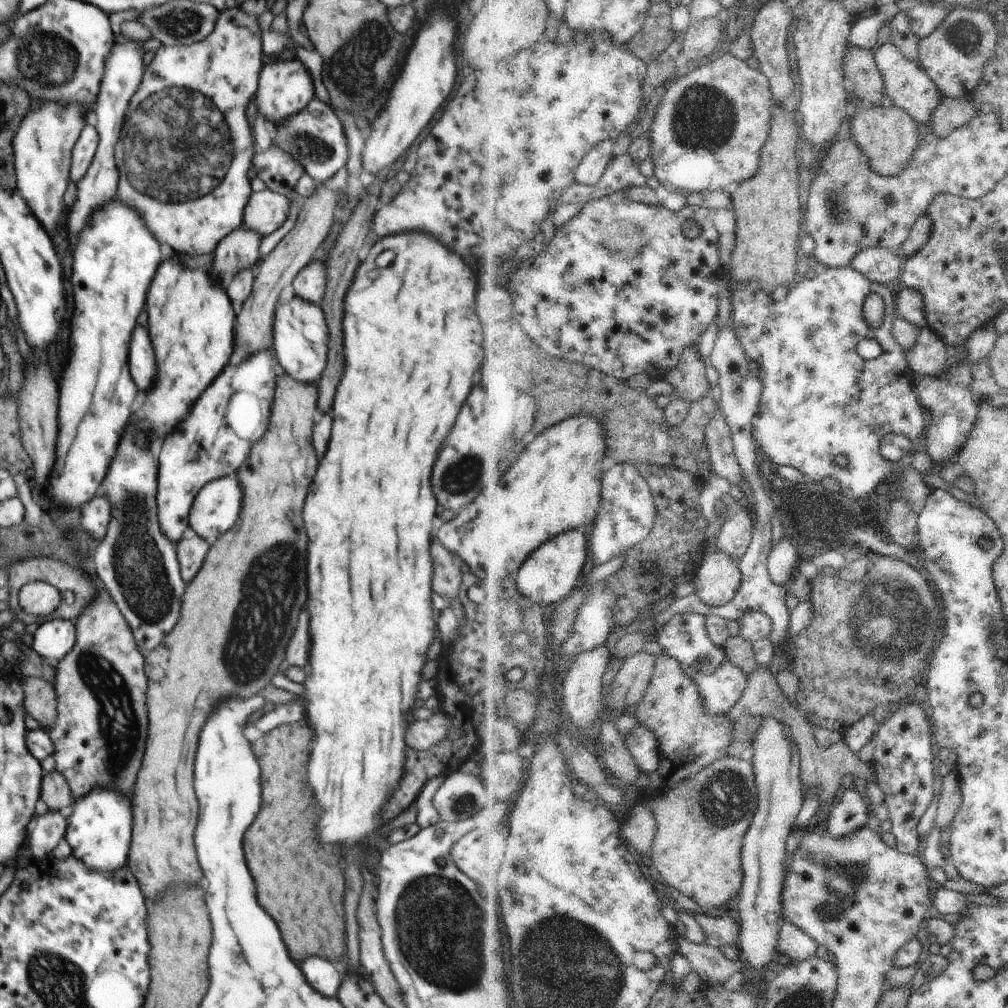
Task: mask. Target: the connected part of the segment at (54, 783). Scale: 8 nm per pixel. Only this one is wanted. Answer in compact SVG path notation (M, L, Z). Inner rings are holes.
M56 769L47 772L41 778L41 798L48 806L48 811L67 812L73 801L71 788L66 777Z

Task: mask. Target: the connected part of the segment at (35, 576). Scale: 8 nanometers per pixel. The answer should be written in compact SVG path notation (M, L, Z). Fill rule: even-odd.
M28 557L20 561L14 561L11 565L7 566L6 570L8 573L7 586L10 606L9 612L14 619L20 620L24 626L27 624L41 625L44 620L52 619L66 619L74 622L87 605L93 601L93 597L97 594L97 588L93 583L93 578L90 575L87 575L84 569L81 567L73 567L61 560L50 557ZM38 581L44 581L55 586L61 592L62 600L60 601L58 608L52 614L44 616L42 620L24 620L25 610L19 605L20 589L29 582Z

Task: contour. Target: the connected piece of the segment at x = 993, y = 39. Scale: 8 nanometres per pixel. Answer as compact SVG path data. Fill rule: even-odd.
M970 10L950 11L928 38L921 39L921 66L928 71L928 76L936 83L940 93L946 97L964 97L974 92L983 75L983 68L988 59L993 57L1001 27L995 22L994 14Z

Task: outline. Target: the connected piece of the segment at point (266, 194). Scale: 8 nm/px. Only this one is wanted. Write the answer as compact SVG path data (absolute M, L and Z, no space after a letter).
M268 189L254 191L244 209L242 226L264 238L284 224L289 208L290 201L286 195Z

